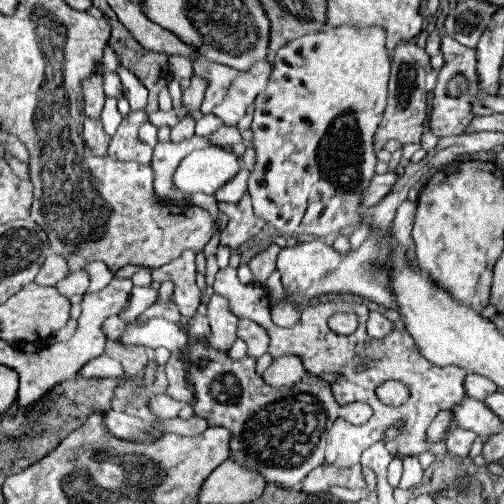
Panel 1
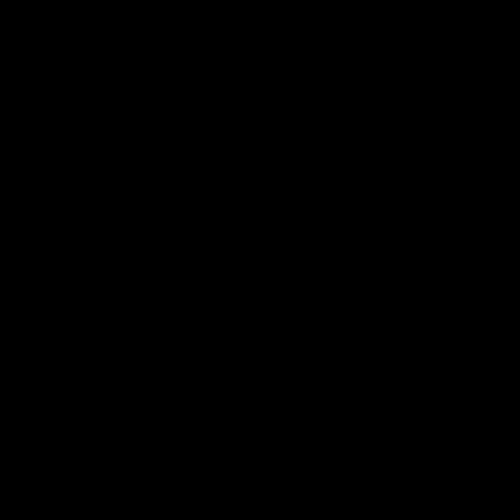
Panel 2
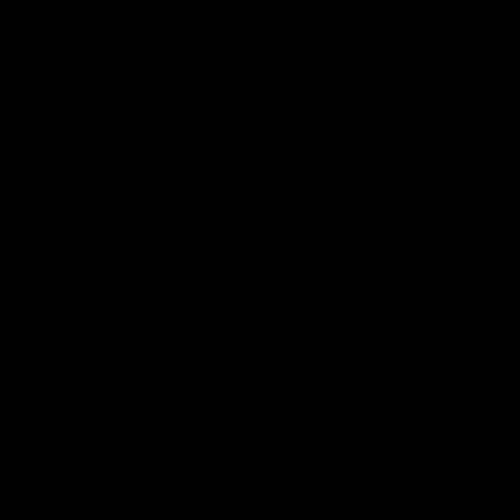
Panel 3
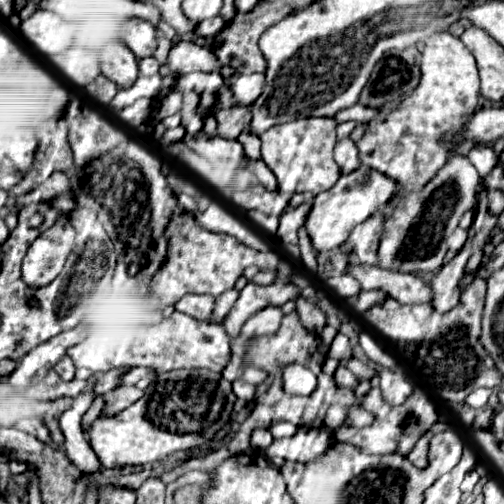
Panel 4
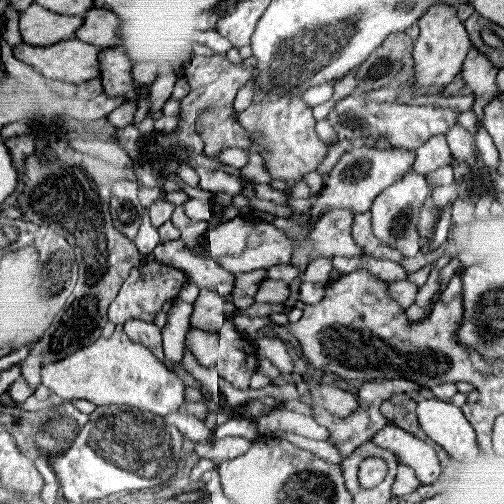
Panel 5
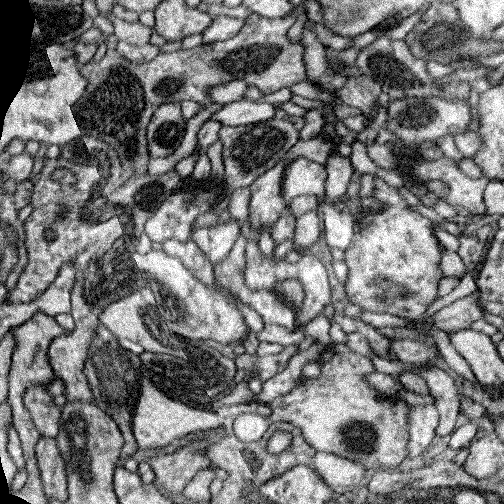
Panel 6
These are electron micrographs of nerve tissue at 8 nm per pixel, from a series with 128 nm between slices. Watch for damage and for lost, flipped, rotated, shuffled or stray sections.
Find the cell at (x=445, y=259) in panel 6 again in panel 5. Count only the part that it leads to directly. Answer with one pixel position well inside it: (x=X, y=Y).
(x=402, y=291)

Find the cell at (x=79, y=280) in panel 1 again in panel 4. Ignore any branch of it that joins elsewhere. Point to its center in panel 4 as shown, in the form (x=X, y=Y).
(x=199, y=307)

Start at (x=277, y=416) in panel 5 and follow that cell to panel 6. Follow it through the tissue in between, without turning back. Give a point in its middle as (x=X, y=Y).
(x=385, y=383)

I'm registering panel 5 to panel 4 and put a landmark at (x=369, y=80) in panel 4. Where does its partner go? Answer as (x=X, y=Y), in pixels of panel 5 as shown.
(x=355, y=65)

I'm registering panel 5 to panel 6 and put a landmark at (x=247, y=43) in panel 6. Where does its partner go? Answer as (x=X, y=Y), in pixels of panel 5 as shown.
(x=205, y=91)

